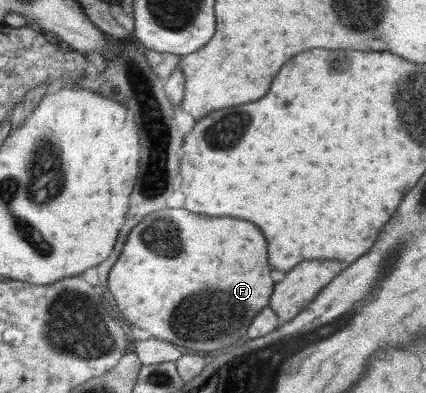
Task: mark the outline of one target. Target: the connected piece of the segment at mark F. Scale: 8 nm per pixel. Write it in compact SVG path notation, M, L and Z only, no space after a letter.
M161 209L147 215L129 233L117 263L109 272L108 289L123 315L137 327L149 331L155 339L187 349L193 349L195 341L209 341L230 349L245 337L251 319L269 305L273 279L269 277L267 241L249 221L205 217L189 213L187 209Z

